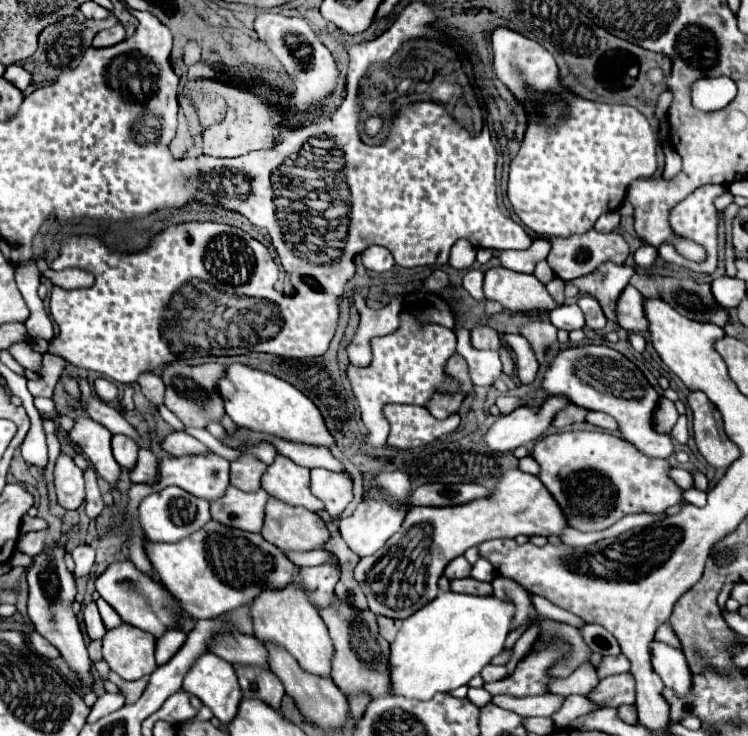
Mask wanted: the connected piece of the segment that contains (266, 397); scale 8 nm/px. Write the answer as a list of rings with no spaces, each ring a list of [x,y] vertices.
[[[230,364],[226,366],[224,376],[218,380],[218,392],[224,400],[226,414],[234,420],[236,426],[258,430],[266,434],[274,434],[278,438],[294,440],[294,442],[306,442],[312,446],[332,446],[334,438],[326,430],[324,418],[314,406],[310,398],[306,398],[300,390],[296,390],[286,380],[244,366],[244,364]]]

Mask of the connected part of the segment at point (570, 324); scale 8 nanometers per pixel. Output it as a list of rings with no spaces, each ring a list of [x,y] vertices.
[[[564,304],[550,312],[550,322],[556,328],[564,328],[570,332],[570,330],[584,328],[584,314],[576,304]]]

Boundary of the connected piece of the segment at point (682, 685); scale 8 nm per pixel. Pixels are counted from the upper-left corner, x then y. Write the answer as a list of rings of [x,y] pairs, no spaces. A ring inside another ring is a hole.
[[[654,640],[650,644],[650,652],[652,652],[654,672],[662,678],[664,686],[672,688],[678,694],[688,694],[690,668],[686,666],[686,658],[684,658],[682,650]]]

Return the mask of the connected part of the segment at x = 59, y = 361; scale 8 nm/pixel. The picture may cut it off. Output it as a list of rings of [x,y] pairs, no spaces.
[[[44,354],[42,366],[36,372],[38,380],[28,380],[28,390],[32,396],[46,396],[50,398],[54,393],[54,386],[59,380],[60,374],[67,365],[66,360],[53,354]]]

